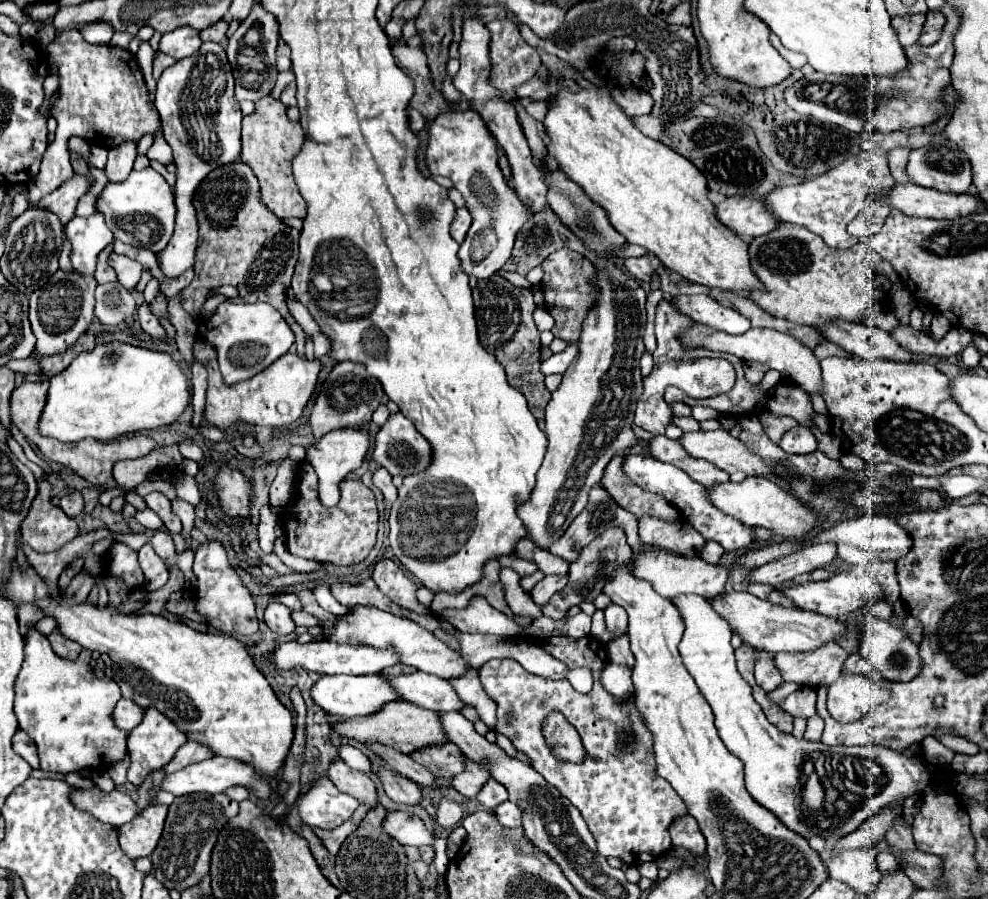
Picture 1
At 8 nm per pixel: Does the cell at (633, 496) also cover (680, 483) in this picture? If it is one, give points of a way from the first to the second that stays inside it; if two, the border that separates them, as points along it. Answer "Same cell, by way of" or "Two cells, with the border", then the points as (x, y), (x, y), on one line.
Two cells, with the border (623, 455), (622, 472), (637, 487), (664, 497), (680, 511), (682, 517)

